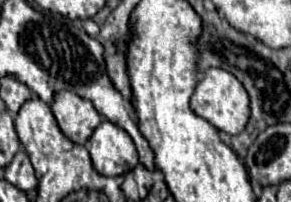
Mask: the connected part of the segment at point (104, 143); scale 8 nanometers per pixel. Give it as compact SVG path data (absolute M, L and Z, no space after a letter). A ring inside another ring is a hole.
M107 120L97 126L87 142L87 150L91 154L93 168L101 176L121 176L139 164L137 150L129 134Z

